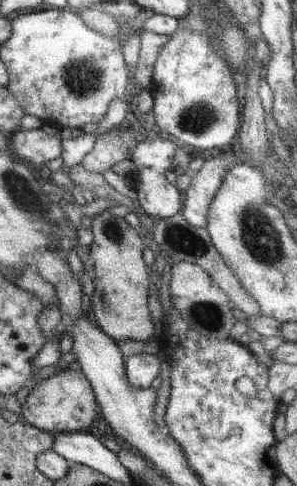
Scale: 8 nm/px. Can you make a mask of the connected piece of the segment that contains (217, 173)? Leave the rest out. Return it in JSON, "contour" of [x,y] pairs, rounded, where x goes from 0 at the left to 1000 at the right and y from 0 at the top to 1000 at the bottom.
{"contour":[[[771,317],[751,325],[717,325],[684,337],[684,346],[643,362],[643,381],[623,397],[616,432],[609,442],[650,465],[670,469],[697,463],[704,420],[751,374],[761,356],[795,340],[815,337],[818,329],[798,329],[798,321]]]}

